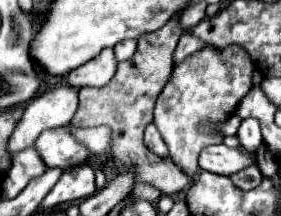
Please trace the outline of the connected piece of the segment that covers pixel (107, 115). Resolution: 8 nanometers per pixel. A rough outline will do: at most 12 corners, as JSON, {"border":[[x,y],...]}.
{"border":[[182,28],[138,38],[102,88],[80,88],[74,126],[112,128],[112,160],[164,196],[186,188],[144,144]]}

